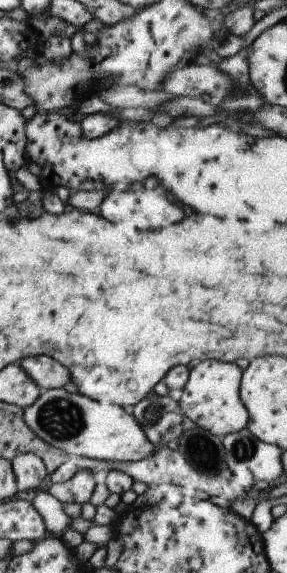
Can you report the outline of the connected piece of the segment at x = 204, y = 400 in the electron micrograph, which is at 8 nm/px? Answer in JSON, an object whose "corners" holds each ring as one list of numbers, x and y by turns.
{"corners":[[202,361,192,371,183,387,179,400,182,414,194,421,198,427,221,438,238,433,248,425,248,408,240,397,240,375,242,371,234,363,220,361]]}

